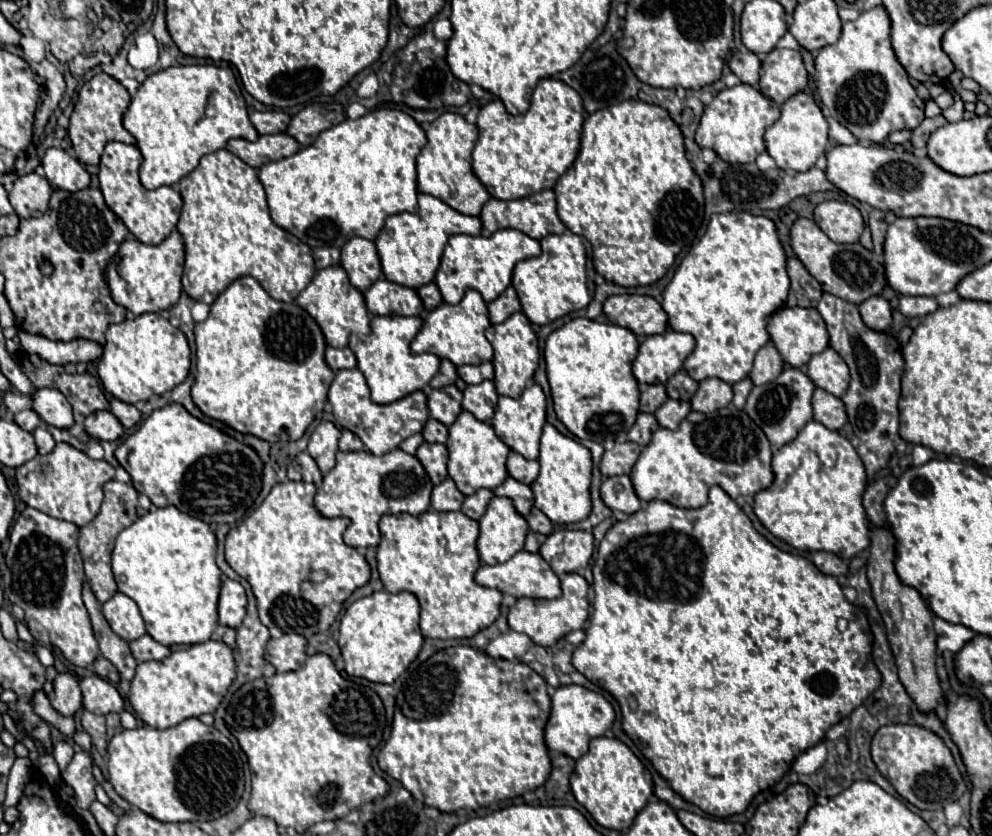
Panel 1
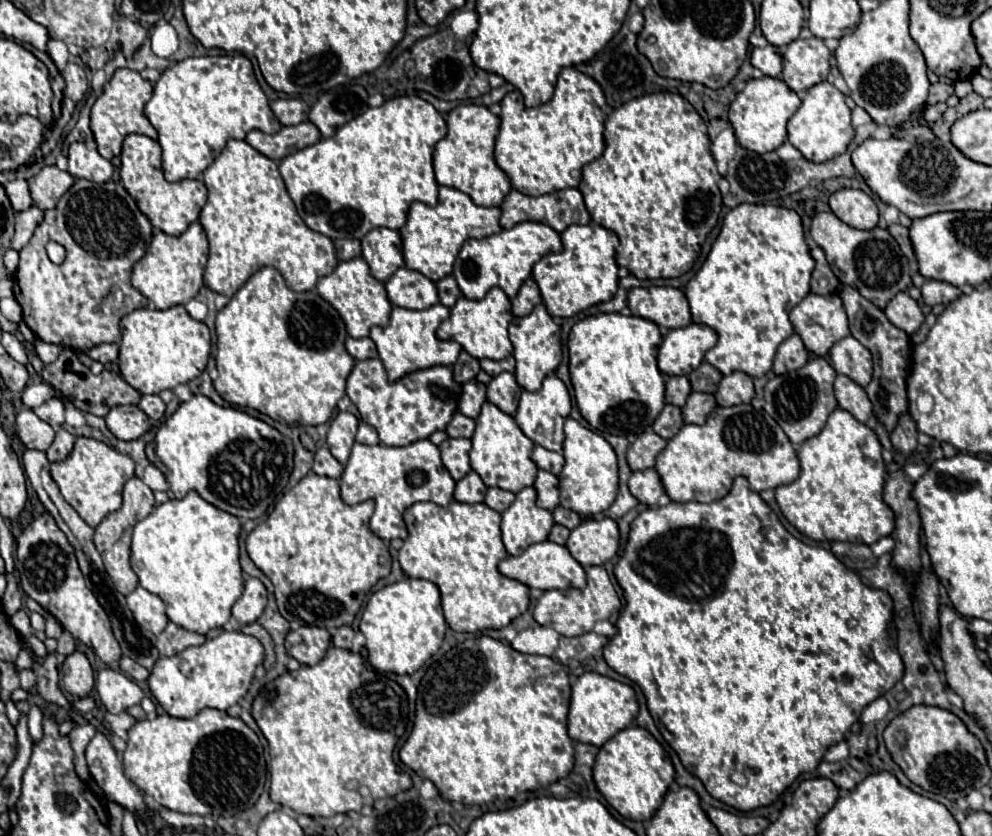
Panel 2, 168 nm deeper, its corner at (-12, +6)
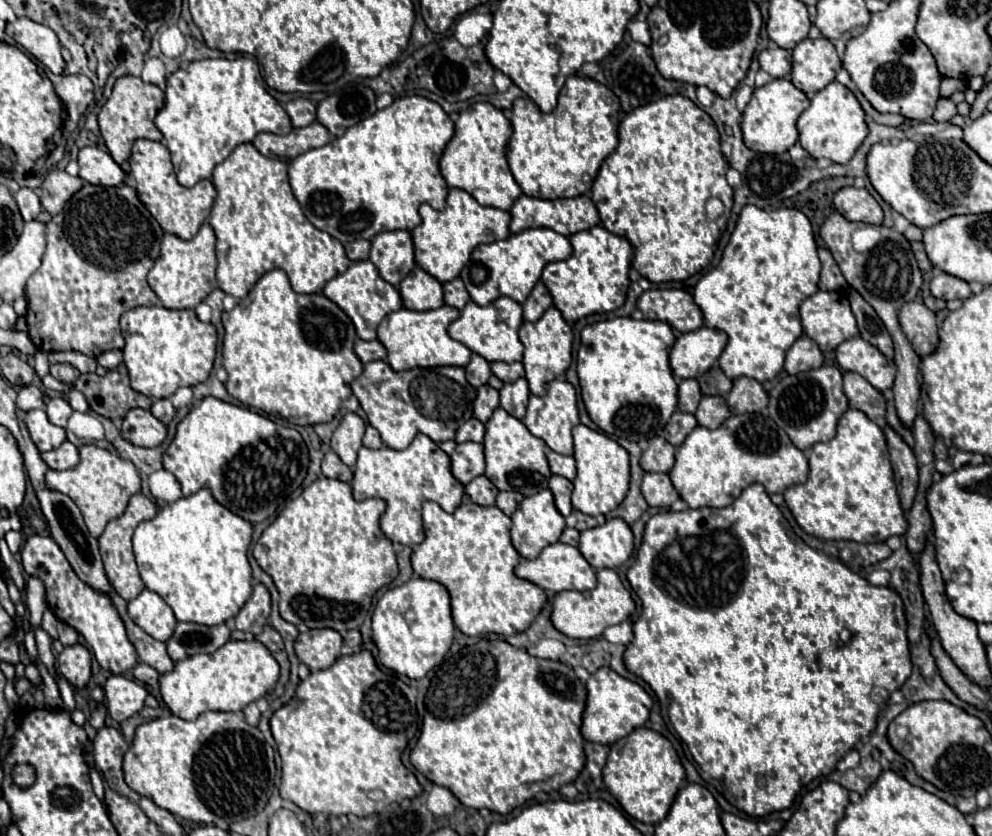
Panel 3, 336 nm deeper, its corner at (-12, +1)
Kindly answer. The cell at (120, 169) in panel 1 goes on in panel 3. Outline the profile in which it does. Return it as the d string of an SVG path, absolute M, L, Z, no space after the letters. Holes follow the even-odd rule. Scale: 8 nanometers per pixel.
M138 139L132 147L130 157L132 175L136 179L136 191L140 201L148 207L148 211L154 215L154 219L162 225L164 231L178 235L180 239L192 239L200 225L210 217L212 203L216 199L216 187L210 179L204 179L196 183L194 187L182 187L176 181L176 173L170 161L170 151L164 143L150 141L150 139Z

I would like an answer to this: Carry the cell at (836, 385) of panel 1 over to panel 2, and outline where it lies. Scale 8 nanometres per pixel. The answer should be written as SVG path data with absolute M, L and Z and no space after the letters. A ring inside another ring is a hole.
M852 336L842 338L830 348L830 364L838 374L848 376L858 386L866 386L872 378L872 358Z

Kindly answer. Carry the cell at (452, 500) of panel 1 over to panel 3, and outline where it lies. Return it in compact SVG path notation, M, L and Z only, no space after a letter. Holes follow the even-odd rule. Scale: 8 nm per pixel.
M484 475L472 479L464 489L472 503L478 503L478 505L494 505L496 503L498 489Z

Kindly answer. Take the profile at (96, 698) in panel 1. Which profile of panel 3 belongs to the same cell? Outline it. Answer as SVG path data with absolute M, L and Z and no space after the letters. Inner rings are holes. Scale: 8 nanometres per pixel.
M110 675L104 685L104 695L110 717L122 723L144 707L148 691L134 679L126 679L124 675Z

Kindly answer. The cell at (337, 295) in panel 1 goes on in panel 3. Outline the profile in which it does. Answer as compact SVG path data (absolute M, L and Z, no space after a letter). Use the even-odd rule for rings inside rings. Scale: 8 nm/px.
M354 261L342 275L328 281L322 293L352 319L358 337L364 341L376 339L376 327L384 319L384 315L402 309L402 297L398 289L380 277L372 261Z

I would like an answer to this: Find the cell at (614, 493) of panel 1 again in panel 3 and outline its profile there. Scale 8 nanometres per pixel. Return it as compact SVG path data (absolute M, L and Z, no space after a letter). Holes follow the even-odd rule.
M646 473L644 481L642 481L642 495L650 507L664 507L666 505L666 509L676 499L680 499L668 473Z

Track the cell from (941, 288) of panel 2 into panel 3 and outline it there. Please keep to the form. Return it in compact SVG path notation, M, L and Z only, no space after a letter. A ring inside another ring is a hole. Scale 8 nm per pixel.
M938 271L930 283L930 291L938 299L968 299L972 295L970 285L954 275L948 275L944 271Z

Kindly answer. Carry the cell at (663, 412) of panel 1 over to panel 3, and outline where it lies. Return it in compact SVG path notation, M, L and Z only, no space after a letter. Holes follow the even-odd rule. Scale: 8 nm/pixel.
M720 395L702 397L698 411L696 411L698 425L702 425L706 429L718 429L728 417L730 417L730 409L728 409L724 397L720 397Z

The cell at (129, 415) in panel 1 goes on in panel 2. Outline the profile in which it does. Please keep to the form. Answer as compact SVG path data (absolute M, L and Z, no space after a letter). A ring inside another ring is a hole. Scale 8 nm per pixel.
M142 396L140 402L138 402L138 408L140 408L152 422L158 422L158 420L164 416L166 404L164 404L158 396Z

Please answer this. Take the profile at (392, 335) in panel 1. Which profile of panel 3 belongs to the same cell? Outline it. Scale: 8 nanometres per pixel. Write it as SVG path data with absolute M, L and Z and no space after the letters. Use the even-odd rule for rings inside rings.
M442 305L440 309L432 309L432 311L412 311L402 307L400 311L390 313L378 325L378 339L388 349L390 367L394 371L406 371L414 367L440 367L440 365L466 367L470 363L472 351L448 335L448 325L458 317L460 311L448 305Z

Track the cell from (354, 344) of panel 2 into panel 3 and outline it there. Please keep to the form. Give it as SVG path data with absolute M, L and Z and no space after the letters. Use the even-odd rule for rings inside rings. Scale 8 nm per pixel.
M356 339L354 351L356 351L356 355L360 357L362 363L376 361L376 359L386 359L386 355L388 355L386 347L384 347L378 339L374 339L374 341L362 341L362 339Z

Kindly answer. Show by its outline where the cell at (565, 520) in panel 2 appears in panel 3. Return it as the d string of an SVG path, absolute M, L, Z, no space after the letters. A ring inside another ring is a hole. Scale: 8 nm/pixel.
M574 509L572 515L566 519L566 525L574 527L578 531L584 531L584 529L590 529L590 527L598 527L600 523L598 523L598 519L590 517L590 515L584 515L584 513L580 513L580 511Z

